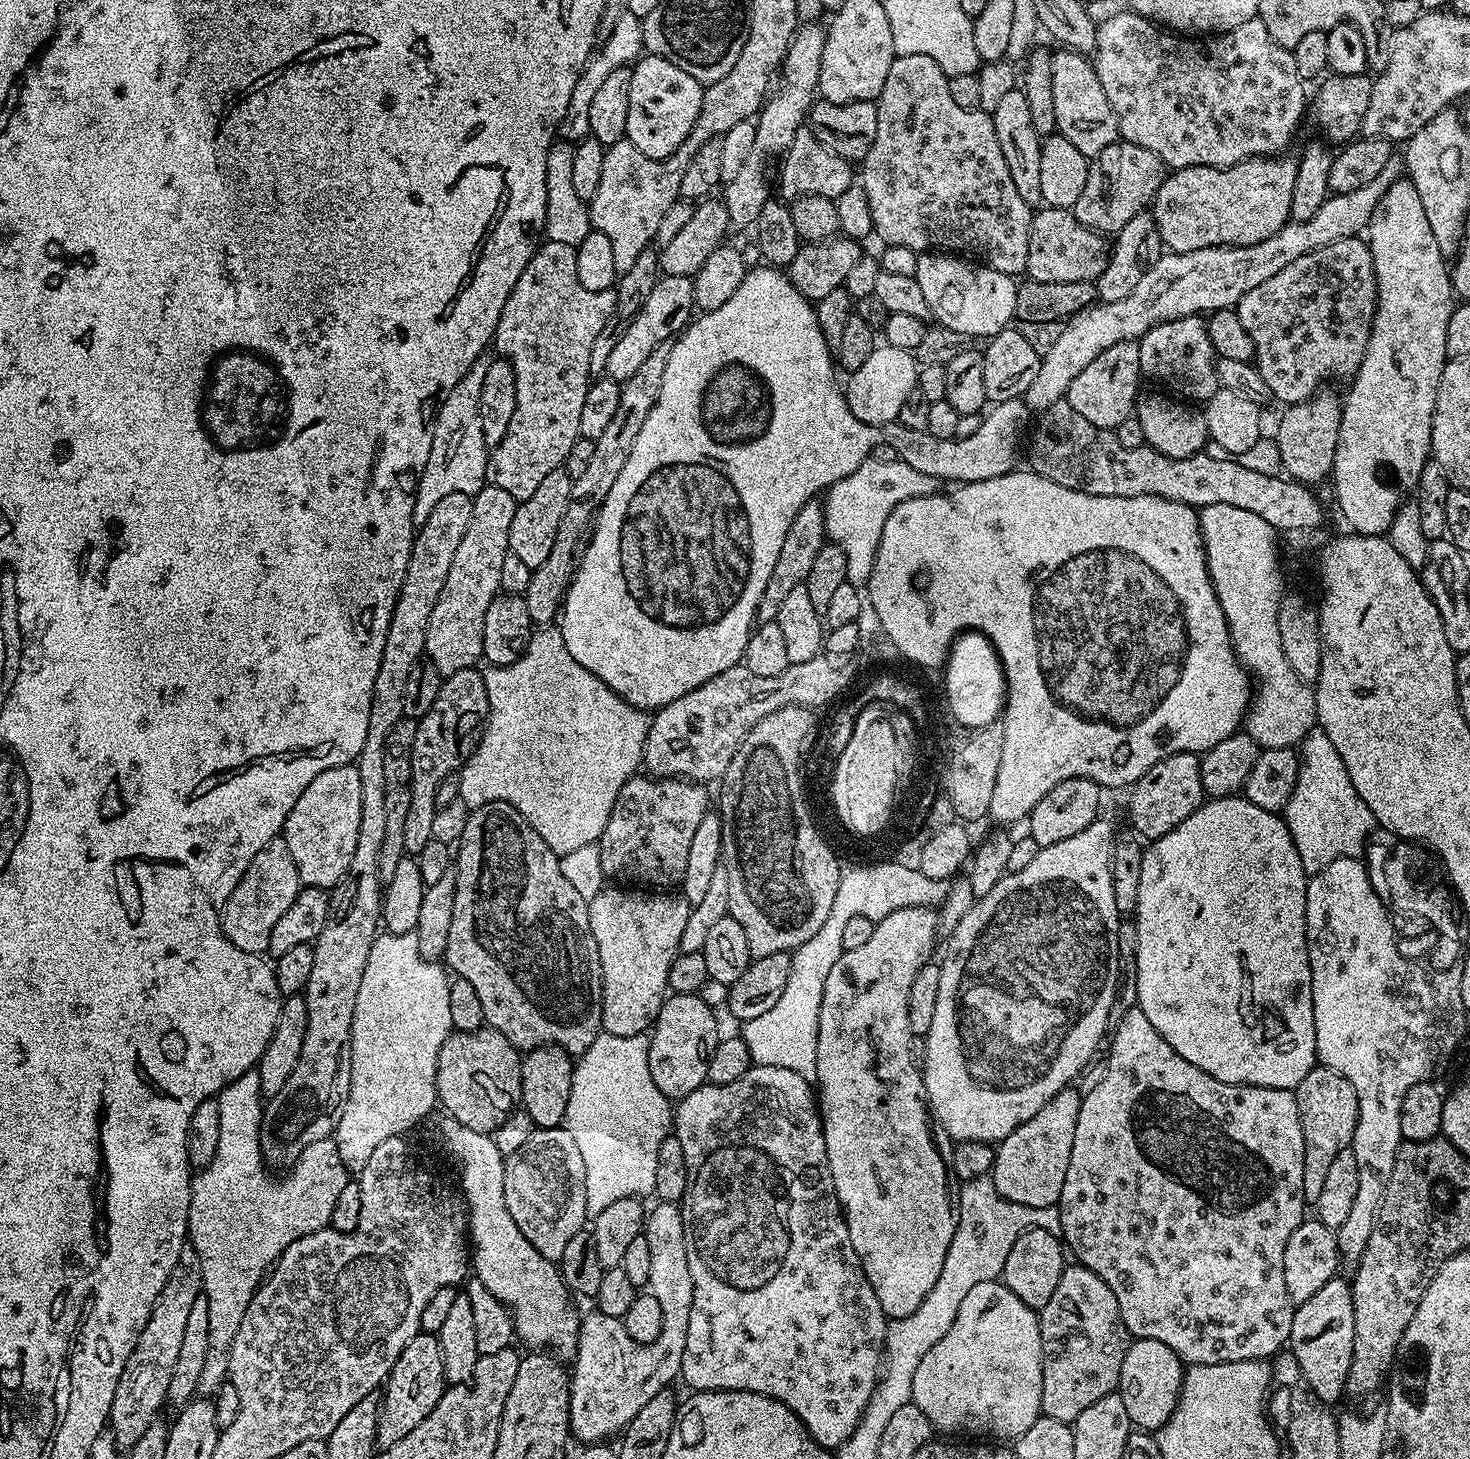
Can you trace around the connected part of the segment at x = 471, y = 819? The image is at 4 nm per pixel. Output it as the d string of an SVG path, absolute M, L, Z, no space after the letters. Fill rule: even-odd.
M495 800L471 809L466 822L466 830L462 830L462 838L454 852L454 871L456 873L456 889L454 890L454 918L450 918L450 942L446 942L443 959L448 960L447 967L461 980L470 982L482 1002L482 1014L487 1027L501 1032L517 1050L542 1048L546 1044L556 1044L563 1048L569 1056L578 1058L602 1034L602 1006L604 1005L604 979L598 958L598 946L594 942L594 934L590 930L588 917L588 901L574 890L569 879L562 874L561 857L556 855L546 842L542 842L542 834L526 822L526 818L510 802Z

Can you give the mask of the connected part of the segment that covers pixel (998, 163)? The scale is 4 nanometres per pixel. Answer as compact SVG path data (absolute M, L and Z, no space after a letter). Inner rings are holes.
M922 54L897 56L890 66L890 74L886 74L886 86L882 86L882 94L876 109L878 110L878 134L874 134L874 146L870 146L870 150L862 161L862 167L864 167L862 187L868 203L866 216L867 219L872 219L872 228L876 231L877 238L884 240L885 245L908 247L919 254L929 250L947 250L952 254L963 254L965 257L975 258L981 265L1005 272L1007 276L1019 277L1019 272L1021 275L1026 269L1026 254L1034 212L1029 204L1022 202L1018 190L1014 187L1014 178L1010 178L1010 166L1006 166L1002 146L998 146L998 134L994 130L991 115L975 108L963 108L956 105L954 98L950 98L948 77L940 69L938 62L934 62L934 58L926 58Z

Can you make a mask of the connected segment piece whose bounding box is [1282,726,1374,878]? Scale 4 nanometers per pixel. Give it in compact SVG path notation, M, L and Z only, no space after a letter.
M1317 726L1309 732L1298 755L1300 773L1282 819L1290 830L1290 838L1294 838L1298 858L1302 858L1302 870L1311 878L1338 858L1363 857L1374 821L1366 802L1358 798L1358 790L1354 790L1354 782L1350 782L1350 774L1346 774L1346 766L1338 750L1334 750L1334 742L1326 738L1322 729Z

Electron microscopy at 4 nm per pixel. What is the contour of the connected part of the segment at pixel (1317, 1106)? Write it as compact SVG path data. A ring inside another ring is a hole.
M1317 1066L1302 1078L1300 1085L1294 1089L1296 1101L1298 1102L1298 1114L1302 1122L1302 1142L1304 1143L1304 1161L1302 1162L1302 1194L1305 1201L1314 1202L1318 1198L1318 1193L1322 1191L1326 1174L1330 1165L1334 1163L1334 1158L1342 1154L1342 1150L1352 1147L1354 1130L1358 1122L1358 1094L1354 1094L1354 1086L1342 1078L1333 1068Z

